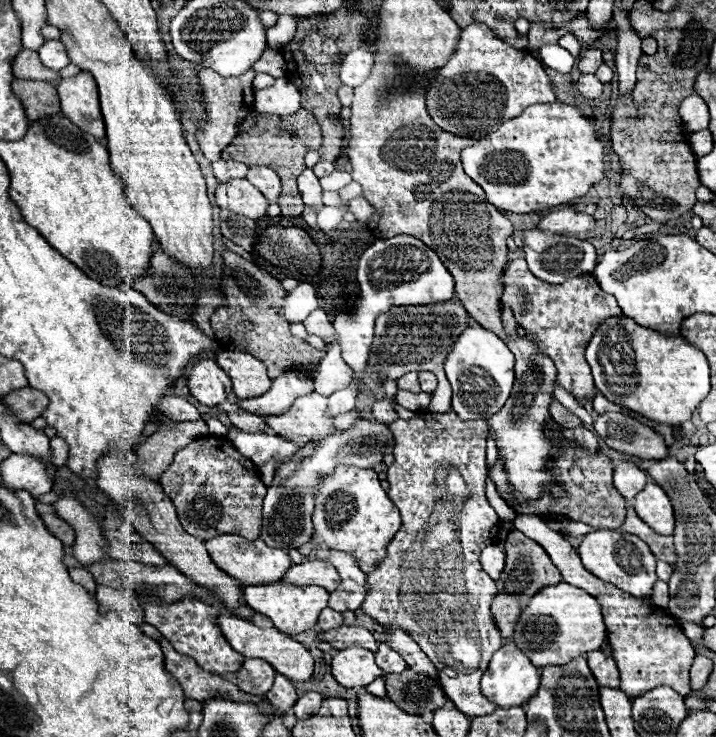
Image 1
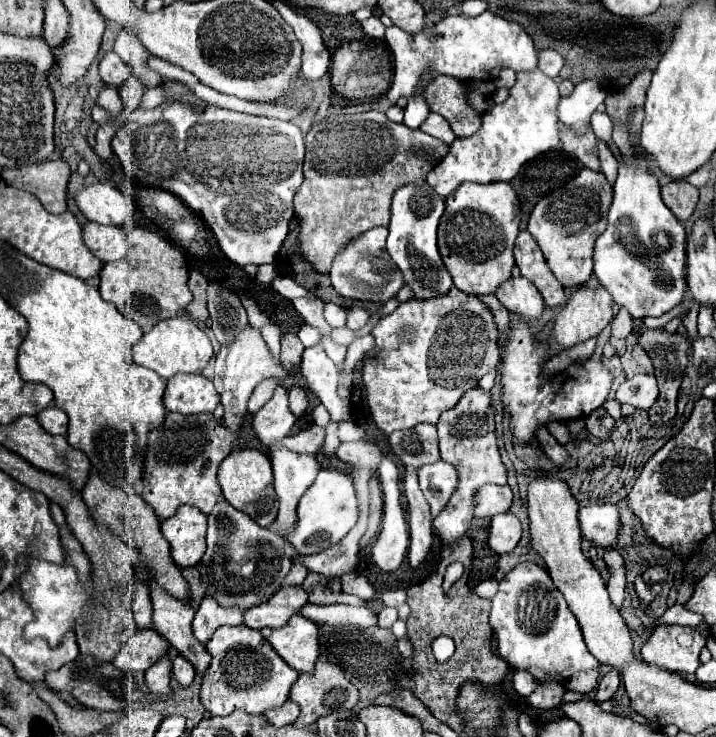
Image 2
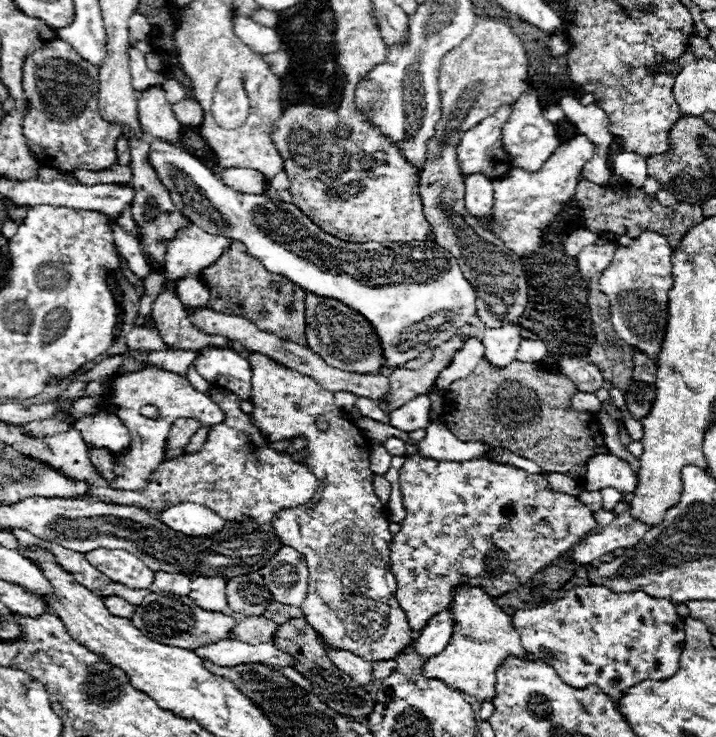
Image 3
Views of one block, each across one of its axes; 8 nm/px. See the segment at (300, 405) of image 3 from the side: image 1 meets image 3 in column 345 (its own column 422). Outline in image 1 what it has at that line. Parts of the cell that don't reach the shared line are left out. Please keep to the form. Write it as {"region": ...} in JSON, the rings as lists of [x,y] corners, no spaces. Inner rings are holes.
{"region":[[[448,410],[444,414],[436,414],[436,412],[418,412],[414,418],[410,420],[396,420],[390,424],[390,432],[394,436],[394,462],[388,466],[388,482],[390,482],[390,490],[388,496],[390,500],[398,506],[400,516],[402,516],[402,526],[396,532],[396,536],[392,538],[392,542],[388,544],[388,556],[384,562],[380,562],[366,578],[366,586],[368,586],[368,594],[364,598],[362,610],[372,616],[378,624],[382,626],[394,626],[394,628],[404,628],[414,642],[420,644],[420,648],[428,654],[428,658],[434,662],[436,670],[438,670],[438,678],[442,682],[442,688],[448,696],[448,700],[454,702],[454,706],[458,710],[462,710],[466,716],[474,718],[474,716],[482,716],[482,714],[490,714],[494,712],[498,706],[490,700],[486,700],[486,696],[482,696],[480,692],[480,678],[482,672],[486,670],[486,664],[490,662],[490,656],[502,646],[502,638],[500,632],[494,624],[494,618],[490,614],[490,604],[494,600],[496,594],[496,584],[494,580],[482,570],[480,566],[480,552],[482,548],[496,544],[498,542],[498,528],[500,528],[500,518],[494,512],[494,508],[490,506],[490,502],[486,500],[484,494],[484,486],[486,486],[486,436],[488,436],[488,424],[484,418],[480,420],[460,420],[458,414],[454,410]]]}

